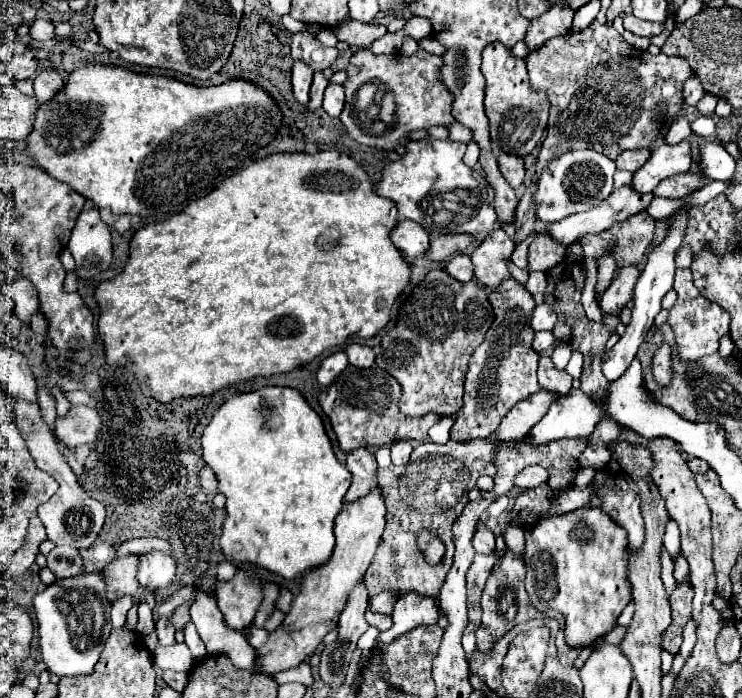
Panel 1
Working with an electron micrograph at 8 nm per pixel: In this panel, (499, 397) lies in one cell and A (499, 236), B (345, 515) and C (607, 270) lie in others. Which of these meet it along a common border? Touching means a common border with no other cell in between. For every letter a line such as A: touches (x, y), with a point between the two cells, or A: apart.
A: touches (501, 283)
B: apart
C: apart

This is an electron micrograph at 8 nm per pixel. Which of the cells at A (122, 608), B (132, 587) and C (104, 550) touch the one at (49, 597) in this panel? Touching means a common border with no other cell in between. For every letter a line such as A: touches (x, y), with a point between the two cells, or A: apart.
A: touches (110, 613)
B: touches (106, 586)
C: touches (91, 572)

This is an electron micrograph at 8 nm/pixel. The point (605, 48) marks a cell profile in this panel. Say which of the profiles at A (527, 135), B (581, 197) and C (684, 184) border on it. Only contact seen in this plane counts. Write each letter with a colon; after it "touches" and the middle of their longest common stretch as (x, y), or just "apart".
A: touches (541, 92)
B: touches (556, 158)
C: apart

